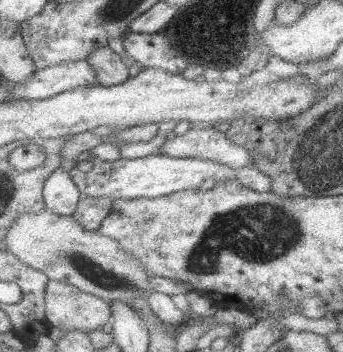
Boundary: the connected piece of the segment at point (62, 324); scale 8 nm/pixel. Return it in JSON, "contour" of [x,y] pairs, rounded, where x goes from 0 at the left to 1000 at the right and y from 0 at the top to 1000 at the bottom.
{"contour":[[[146,795],[134,827],[134,903],[155,929],[262,949],[327,915],[329,869],[303,847],[166,795]]]}

